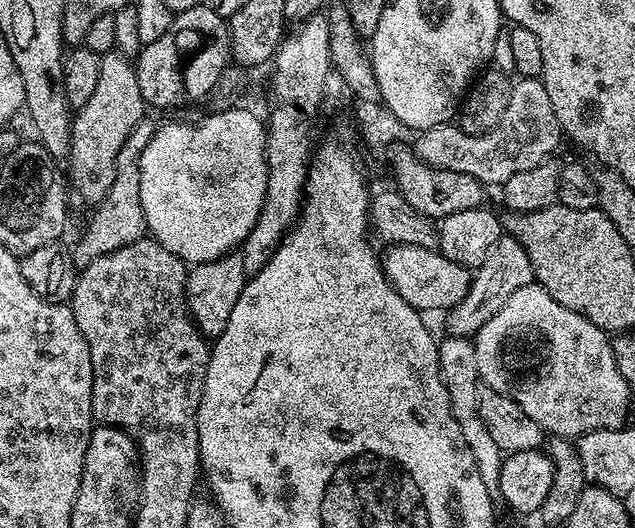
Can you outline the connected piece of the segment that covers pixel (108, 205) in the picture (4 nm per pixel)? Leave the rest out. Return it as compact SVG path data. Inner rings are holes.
M142 118L124 141L124 149L120 149L120 157L116 157L116 177L112 177L112 189L102 202L93 208L94 216L86 227L86 232L78 239L78 244L73 244L72 254L74 262L79 268L87 267L96 257L104 253L112 253L124 245L132 245L147 234L144 221L144 209L140 209L140 155L152 141L155 124L149 123L149 118Z

